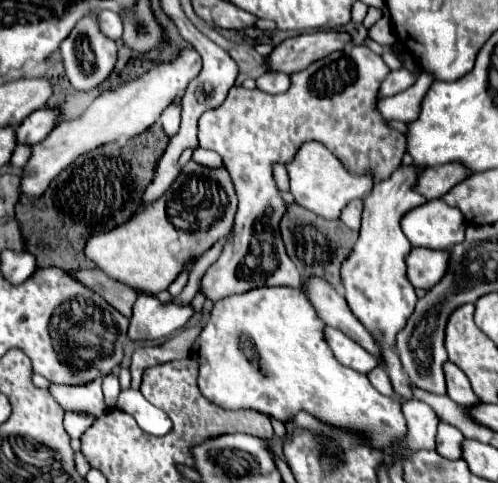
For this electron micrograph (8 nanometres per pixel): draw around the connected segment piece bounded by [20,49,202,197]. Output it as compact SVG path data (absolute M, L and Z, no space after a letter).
M182 49L172 61L158 63L150 71L142 73L140 77L100 93L100 97L76 119L62 121L44 141L32 147L32 157L24 167L22 175L22 193L28 197L40 197L50 181L60 175L68 165L72 165L80 155L102 147L106 143L118 139L130 139L152 127L152 123L160 117L160 113L174 101L174 97L188 87L188 83L198 75L202 67L202 59L194 49Z

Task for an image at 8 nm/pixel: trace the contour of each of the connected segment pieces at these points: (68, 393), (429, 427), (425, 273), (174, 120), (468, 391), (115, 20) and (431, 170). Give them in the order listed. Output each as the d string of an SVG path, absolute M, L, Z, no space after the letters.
M94 379L92 383L84 383L82 387L64 387L64 385L54 383L50 385L50 393L66 411L84 411L96 417L108 411L102 399L100 379Z
M410 399L402 405L402 413L408 421L408 437L406 437L406 445L410 445L410 449L418 451L418 449L432 449L434 447L434 437L436 437L436 427L438 427L438 419L436 413L432 411L432 407L428 407L422 401Z
M412 249L406 257L406 277L414 287L430 289L436 285L448 269L448 251L434 249Z
M174 103L174 105L170 105L170 107L162 113L162 117L160 117L160 121L162 121L162 125L164 125L164 131L166 131L168 135L174 135L174 133L178 131L178 127L180 127L180 111L182 111L182 107L180 107L178 103Z
M446 363L444 365L444 373L446 373L446 385L448 385L448 397L454 399L458 405L462 407L474 407L480 403L480 399L476 399L468 377L464 377L464 371L460 371L460 367L456 367L454 363Z
M102 11L100 15L100 29L104 35L110 39L120 39L122 37L122 19L114 11Z
M448 163L440 167L426 167L420 171L416 191L422 193L426 199L440 199L446 191L456 187L456 183L462 183L472 173L464 171L460 163Z

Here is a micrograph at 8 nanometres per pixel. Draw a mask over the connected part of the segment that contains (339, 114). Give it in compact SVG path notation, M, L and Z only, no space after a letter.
M348 45L344 51L336 51L304 71L292 73L286 93L270 95L260 89L232 87L220 107L200 117L198 145L222 157L240 201L234 231L202 279L202 291L208 299L218 301L234 293L272 285L304 287L282 243L280 219L286 203L272 175L274 165L292 161L304 143L318 141L330 147L352 173L370 171L374 181L388 179L400 167L406 153L406 135L388 127L388 121L376 109L380 83L388 71L382 57L366 45Z

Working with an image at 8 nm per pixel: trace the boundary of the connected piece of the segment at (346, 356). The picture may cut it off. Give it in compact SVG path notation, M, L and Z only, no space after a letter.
M326 327L324 335L326 335L326 341L328 341L330 349L334 351L336 359L342 365L346 365L358 373L364 373L364 375L370 373L378 365L378 361L368 351L364 351L358 343L348 339L342 331L338 331L334 327Z

